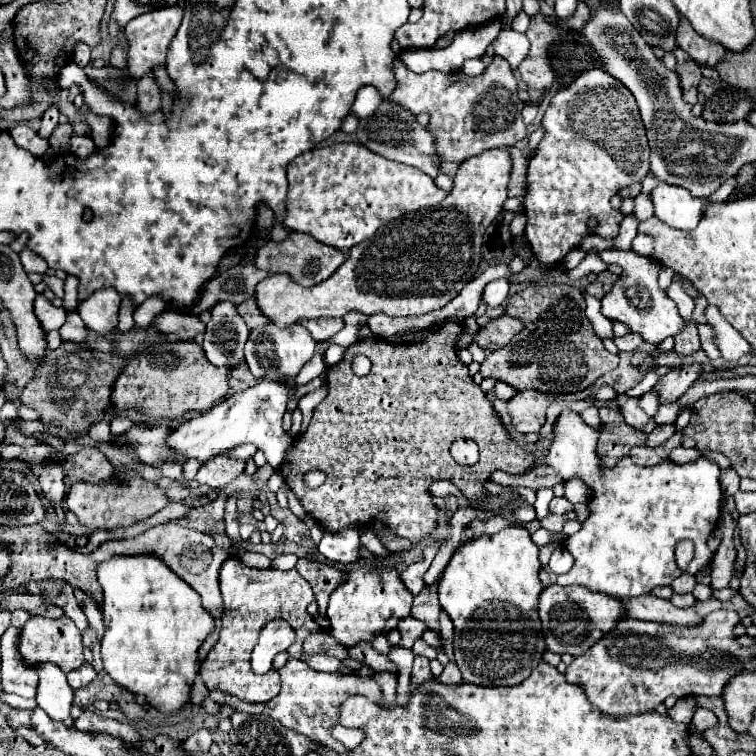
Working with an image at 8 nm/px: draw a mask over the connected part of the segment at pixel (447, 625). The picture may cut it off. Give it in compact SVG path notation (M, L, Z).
M441 611L441 617L439 617L439 635L443 641L453 641L453 623L449 621L445 611Z

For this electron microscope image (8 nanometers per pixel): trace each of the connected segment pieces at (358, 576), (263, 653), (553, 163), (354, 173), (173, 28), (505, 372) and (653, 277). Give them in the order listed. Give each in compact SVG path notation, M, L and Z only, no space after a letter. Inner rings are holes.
M361 567L347 575L345 585L339 585L329 599L327 617L331 621L331 635L345 649L359 645L361 641L371 643L375 635L387 635L397 629L397 623L409 617L413 595L405 589L395 569L377 571L373 567Z
M271 621L259 635L259 643L253 649L251 667L255 673L267 673L271 669L271 661L277 653L285 651L295 641L293 629L289 629L287 621Z
M589 69L581 73L569 87L559 89L543 119L543 139L539 143L537 153L529 161L527 173L527 193L525 193L525 215L527 227L525 237L531 243L535 257L543 269L551 269L559 265L565 255L579 247L583 237L595 233L605 239L613 239L619 233L619 225L623 221L623 213L615 211L609 201L619 189L629 187L631 183L643 181L649 175L649 143L645 137L645 127L635 103L635 97L603 69ZM589 219L597 219L597 227L589 227Z
M337 143L297 155L287 165L287 181L289 201L283 221L285 227L307 233L339 251L349 251L357 243L373 237L387 221L409 211L433 207L447 195L429 175L409 165L381 159L361 143Z
M173 5L173 7L165 7L165 9L155 9L153 13L145 13L141 17L135 17L133 21L129 21L129 25L125 25L125 35L129 41L129 57L127 57L127 67L129 71L141 79L143 73L153 71L155 65L165 63L165 55L169 49L171 39L175 37L179 25L183 19L183 9Z
M547 285L527 287L507 299L505 313L525 321L525 329L513 337L505 349L497 349L481 363L483 377L495 377L517 391L537 389L541 393L561 395L591 387L601 375L613 371L619 355L605 351L603 341L595 337L585 315L585 299L577 287Z
M609 249L601 251L599 257L605 263L617 263L623 267L623 273L619 281L613 285L613 289L603 297L603 315L611 321L619 321L629 327L631 333L637 333L643 337L645 343L659 345L663 339L677 335L683 331L685 321L681 319L677 305L673 299L667 297L657 285L657 261L649 257L641 257L633 251L621 251L621 249Z

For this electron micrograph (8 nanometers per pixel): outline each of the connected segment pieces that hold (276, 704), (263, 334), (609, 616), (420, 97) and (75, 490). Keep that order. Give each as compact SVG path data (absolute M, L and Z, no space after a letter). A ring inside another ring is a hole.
M289 657L285 666L278 672L281 677L281 693L267 703L251 705L245 701L237 701L237 697L229 697L229 693L217 693L217 691L211 691L209 697L217 703L233 705L237 711L245 711L251 715L269 715L269 717L281 721L281 725L285 725L287 729L295 729L297 733L303 733L309 739L319 741L337 753L343 753L345 747L343 747L343 743L333 739L331 727L335 727L339 723L339 709L341 709L343 701L351 695L365 695L369 701L373 701L377 705L385 705L381 687L369 677L343 675L343 673L319 673L319 671L313 671L305 661L301 661L297 657Z
M271 321L263 329L253 329L249 335L249 341L245 345L245 361L253 373L255 379L267 379L267 381L279 381L289 387L289 403L287 410L293 411L297 407L295 399L295 377L301 371L301 367L315 355L315 341L311 339L309 331L301 327L299 323L293 323L285 329L277 329Z
M549 585L543 589L539 599L539 617L543 623L543 633L549 651L553 653L569 653L573 657L591 649L601 637L605 637L617 621L625 617L625 607L617 597L609 597L607 593L597 593L585 589L581 585Z
M499 55L493 57L491 65L479 77L469 77L461 71L427 71L417 75L409 71L401 59L395 59L395 77L397 87L385 101L405 105L415 115L421 111L431 113L429 131L437 141L437 151L441 153L443 161L461 163L487 149L511 147L527 137L527 125L523 123L521 115L525 103L517 95L517 81L509 63Z
M119 467L119 469L115 469L113 477L123 479L125 485L117 485L113 479L105 485L87 485L81 481L81 483L75 483L65 497L67 511L75 513L79 523L91 531L95 531L95 529L109 529L111 531L111 529L119 529L119 527L129 527L133 523L139 523L139 521L155 515L157 511L161 511L169 503L163 489L137 477L137 471L133 471L133 469Z

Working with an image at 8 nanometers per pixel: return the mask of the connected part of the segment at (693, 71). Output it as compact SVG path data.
M687 59L683 63L677 63L675 73L679 75L681 89L683 89L683 99L689 105L697 103L697 83L701 79L701 69L693 59Z

